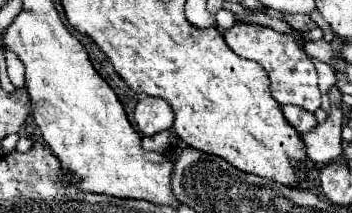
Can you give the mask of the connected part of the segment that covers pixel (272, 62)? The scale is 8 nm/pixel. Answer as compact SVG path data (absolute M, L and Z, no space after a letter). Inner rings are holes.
M235 23L231 29L223 31L223 37L231 51L239 57L257 61L269 77L269 91L279 105L297 105L309 113L315 113L321 106L321 94L317 85L317 71L311 59L297 47L295 35L283 35L263 25Z

